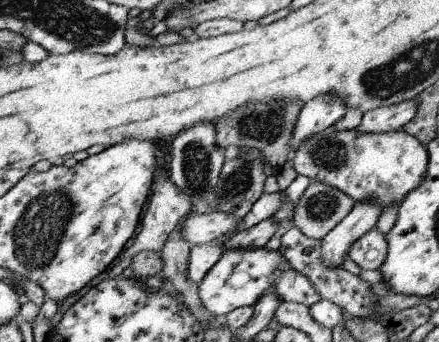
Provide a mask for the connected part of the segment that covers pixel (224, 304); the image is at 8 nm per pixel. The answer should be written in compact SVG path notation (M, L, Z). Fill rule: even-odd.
M265 247L225 249L197 287L201 304L215 316L226 315L237 307L252 307L264 291L271 288L279 301L293 301L310 307L321 300L311 281L291 268L279 249L267 250Z

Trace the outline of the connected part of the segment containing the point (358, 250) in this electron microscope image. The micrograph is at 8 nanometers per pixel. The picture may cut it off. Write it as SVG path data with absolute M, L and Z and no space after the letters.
M375 226L371 227L351 244L348 250L349 258L361 270L378 269L386 253L386 240L383 236Z

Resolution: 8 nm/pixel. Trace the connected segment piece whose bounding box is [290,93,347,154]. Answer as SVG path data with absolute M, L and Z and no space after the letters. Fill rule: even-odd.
M331 93L320 94L302 104L295 121L290 144L290 154L312 134L324 131L346 114L344 100Z

